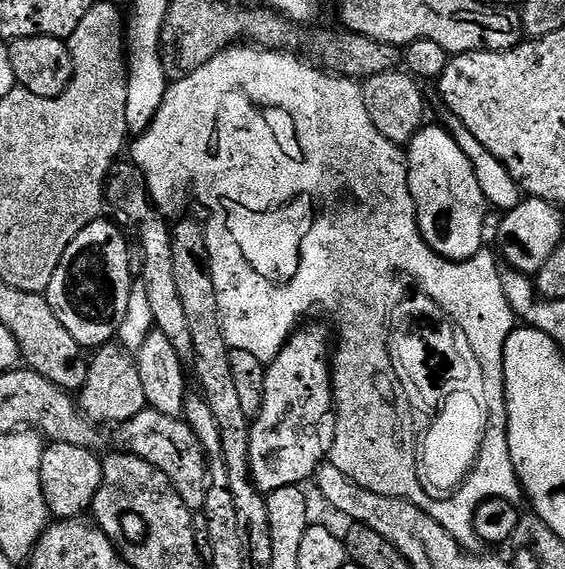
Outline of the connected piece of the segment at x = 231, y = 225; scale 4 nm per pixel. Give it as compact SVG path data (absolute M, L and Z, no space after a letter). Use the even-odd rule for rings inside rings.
M233 46L210 58L206 66L181 75L179 80L169 83L168 93L162 98L162 106L158 106L158 112L154 114L150 126L131 141L131 163L135 164L146 178L148 193L157 208L167 210L174 207L187 194L188 188L192 188L197 202L208 211L209 220L204 224L204 233L210 254L214 290L218 290L220 325L229 349L246 350L254 354L258 362L267 366L279 354L281 346L287 342L288 337L297 331L301 323L299 320L303 316L308 316L311 312L325 312L326 315L333 316L337 320L336 328L340 331L340 341L337 344L335 341L334 355L330 360L332 398L336 414L336 441L330 453L330 463L338 466L338 470L342 470L346 478L358 482L358 486L366 490L374 490L374 494L386 494L409 500L414 506L430 514L430 518L434 518L434 522L443 526L450 534L450 538L457 540L463 548L475 549L474 546L477 547L478 541L474 530L474 514L478 506L490 498L502 498L513 502L525 499L524 487L516 477L508 445L508 407L504 401L504 347L506 338L512 333L514 327L514 313L506 302L506 290L502 290L500 277L502 268L498 263L497 253L482 250L471 256L469 260L447 260L444 256L439 256L424 240L420 232L420 223L416 221L416 207L408 185L408 162L405 149L399 144L382 138L382 134L378 134L378 126L374 126L374 122L370 122L370 114L366 114L363 87L357 81L350 80L347 76L333 74L323 67L311 68L306 61L299 60L294 53L295 51L292 50L273 50L259 46ZM423 308L432 312L436 320L444 320L444 324L458 322L462 326L462 334L466 334L466 342L470 342L474 354L482 362L482 386L486 393L486 410L488 411L486 434L482 438L480 453L476 455L476 462L471 472L464 477L455 492L443 498L428 495L418 482L416 473L418 449L423 445L423 441L427 440L434 427L435 419L438 418L442 406L446 405L449 399L448 396L442 396L432 404L424 402L424 398L418 396L418 392L408 380L412 370L424 370L424 374L426 372L436 374L440 370L440 360L436 360L440 352L436 352L436 348L428 344L428 336L424 336L424 325L418 322Z

